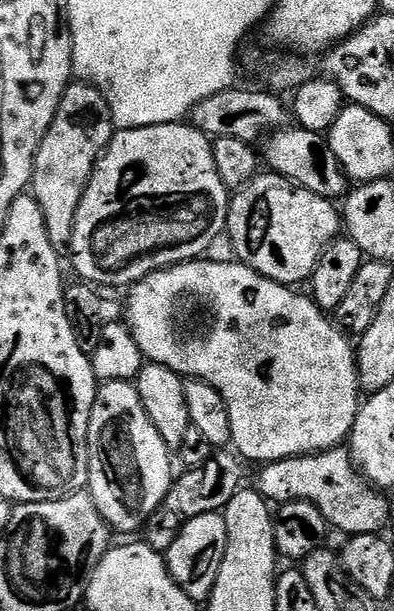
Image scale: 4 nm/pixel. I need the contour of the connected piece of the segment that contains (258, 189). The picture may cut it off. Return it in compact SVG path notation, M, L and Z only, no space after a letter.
M258 174L229 202L227 231L237 251L237 260L260 276L266 276L280 284L301 286L297 284L304 280L306 283L312 277L323 250L331 241L338 239L342 228L343 216L334 201L324 200L319 194L311 194L311 190L292 184L285 176Z

